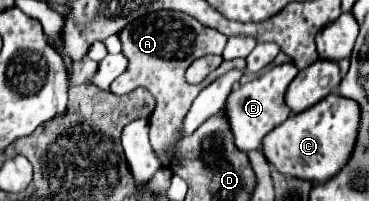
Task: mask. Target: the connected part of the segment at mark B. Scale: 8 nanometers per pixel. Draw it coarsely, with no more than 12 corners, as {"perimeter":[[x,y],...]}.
{"perimeter":[[272,67],[232,91],[236,147],[252,151],[290,117],[284,93],[298,69]]}

